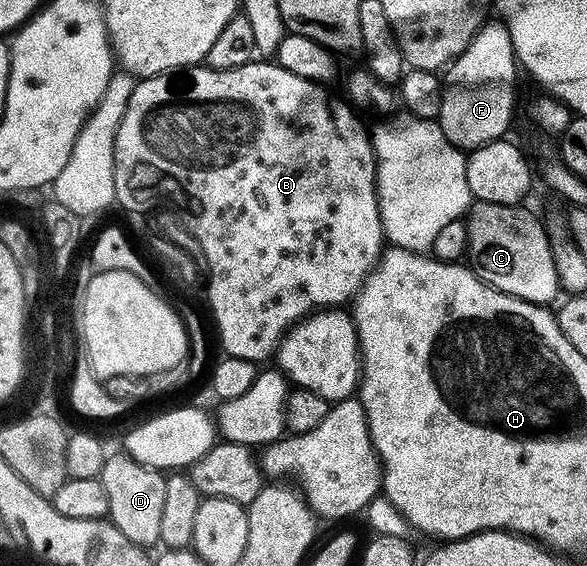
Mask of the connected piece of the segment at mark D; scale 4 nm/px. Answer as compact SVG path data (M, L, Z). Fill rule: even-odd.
M111 454L102 467L100 476L104 493L108 493L109 520L116 525L119 534L135 543L138 549L147 549L160 540L160 519L164 517L164 491L166 475L161 470L145 467L130 455Z

